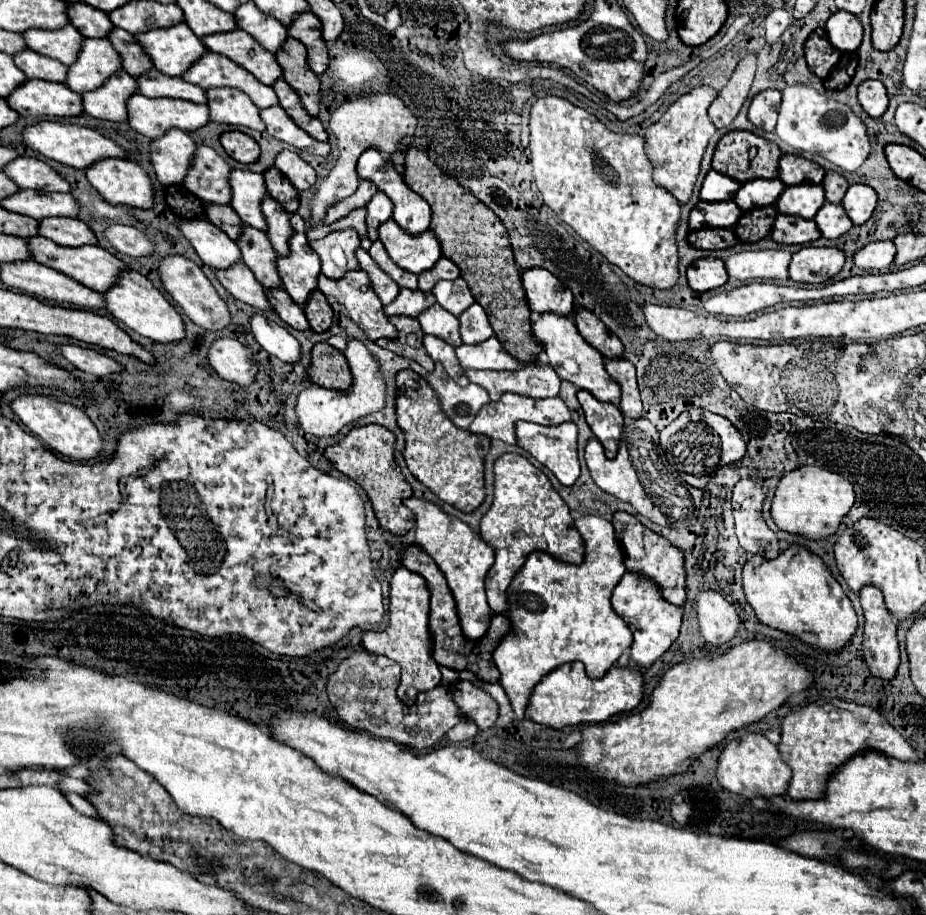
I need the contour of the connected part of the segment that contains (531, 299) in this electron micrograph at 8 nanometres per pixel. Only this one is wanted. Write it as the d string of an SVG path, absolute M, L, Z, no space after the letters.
M530 268L522 272L522 284L526 290L528 306L538 314L574 314L574 296L556 276L544 268Z

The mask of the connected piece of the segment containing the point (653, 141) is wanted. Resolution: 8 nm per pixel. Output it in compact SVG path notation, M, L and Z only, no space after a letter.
M710 86L692 88L688 94L680 96L658 122L646 128L646 154L654 164L654 182L662 184L668 192L672 192L678 202L688 202L696 176L700 172L700 162L706 150L708 140L714 136L716 128L708 118L708 106L718 96L718 92Z

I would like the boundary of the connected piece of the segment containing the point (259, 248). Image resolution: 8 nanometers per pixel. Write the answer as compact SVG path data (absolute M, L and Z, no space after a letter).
M244 226L236 244L242 252L242 262L252 270L252 274L264 288L276 288L282 284L274 262L276 252L262 230Z

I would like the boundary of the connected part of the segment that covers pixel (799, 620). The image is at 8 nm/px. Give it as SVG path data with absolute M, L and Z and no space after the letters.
M790 544L774 560L750 556L742 568L742 586L758 620L794 634L824 650L840 650L856 630L856 612L838 580L820 556L802 544Z

